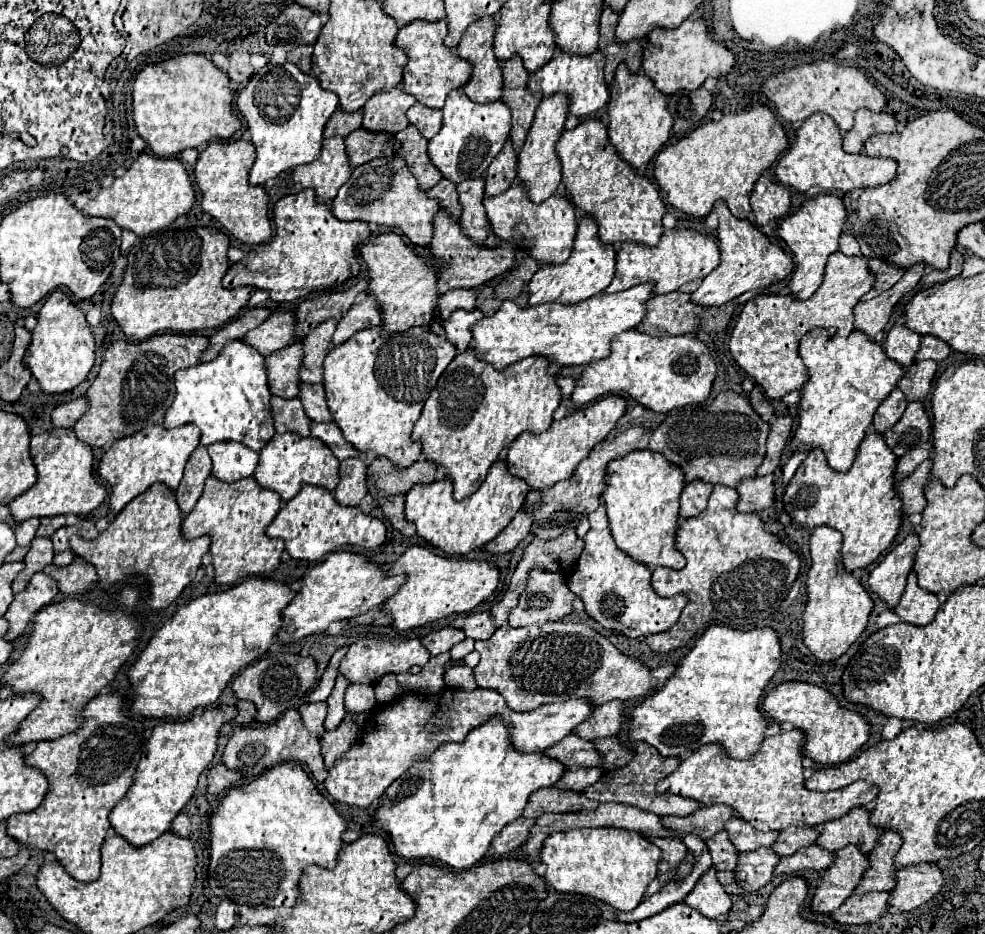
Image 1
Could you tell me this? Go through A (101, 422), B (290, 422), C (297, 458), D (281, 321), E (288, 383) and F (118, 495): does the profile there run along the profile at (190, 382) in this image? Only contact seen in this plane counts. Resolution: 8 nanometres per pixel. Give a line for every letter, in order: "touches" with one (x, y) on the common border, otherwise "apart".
A: touches (175, 388)
B: touches (271, 414)
C: touches (266, 443)
D: touches (252, 347)
E: touches (266, 377)
F: touches (183, 426)

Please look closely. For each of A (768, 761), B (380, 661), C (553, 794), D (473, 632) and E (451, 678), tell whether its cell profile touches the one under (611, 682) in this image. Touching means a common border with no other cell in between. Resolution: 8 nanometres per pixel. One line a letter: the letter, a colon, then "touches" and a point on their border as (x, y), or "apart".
A: apart
B: apart
C: apart
D: touches (487, 639)
E: touches (475, 677)

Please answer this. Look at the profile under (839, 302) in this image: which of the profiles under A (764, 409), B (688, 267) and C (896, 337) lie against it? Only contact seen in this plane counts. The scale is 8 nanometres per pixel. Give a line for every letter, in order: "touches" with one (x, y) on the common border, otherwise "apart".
A: touches (763, 392)
B: apart
C: apart

